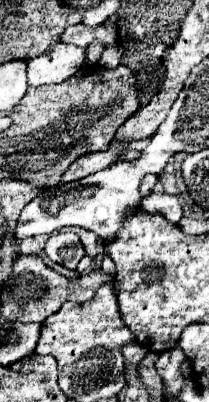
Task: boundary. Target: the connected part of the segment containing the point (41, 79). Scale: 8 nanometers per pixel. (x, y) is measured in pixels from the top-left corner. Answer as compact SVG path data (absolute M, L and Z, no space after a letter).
M56 44L44 56L27 61L27 74L32 86L58 84L72 76L84 64L84 48Z

